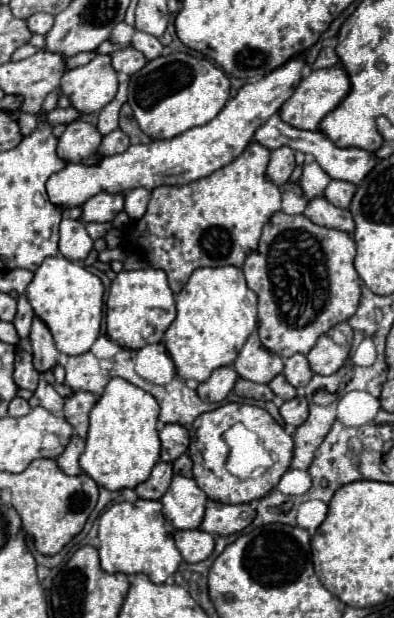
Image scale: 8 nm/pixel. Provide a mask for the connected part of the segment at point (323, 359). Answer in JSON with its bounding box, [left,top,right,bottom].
[307,334,349,376]

